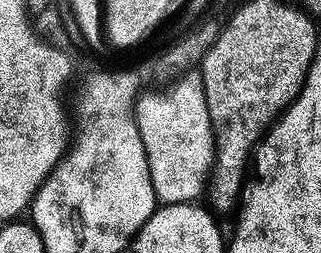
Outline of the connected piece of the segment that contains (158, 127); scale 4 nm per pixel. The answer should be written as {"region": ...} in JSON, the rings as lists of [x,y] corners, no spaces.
{"region":[[[184,71],[167,94],[143,93],[135,102],[135,122],[145,144],[150,180],[162,205],[196,201],[206,187],[206,176],[214,162],[215,137],[205,99],[202,71]]]}

